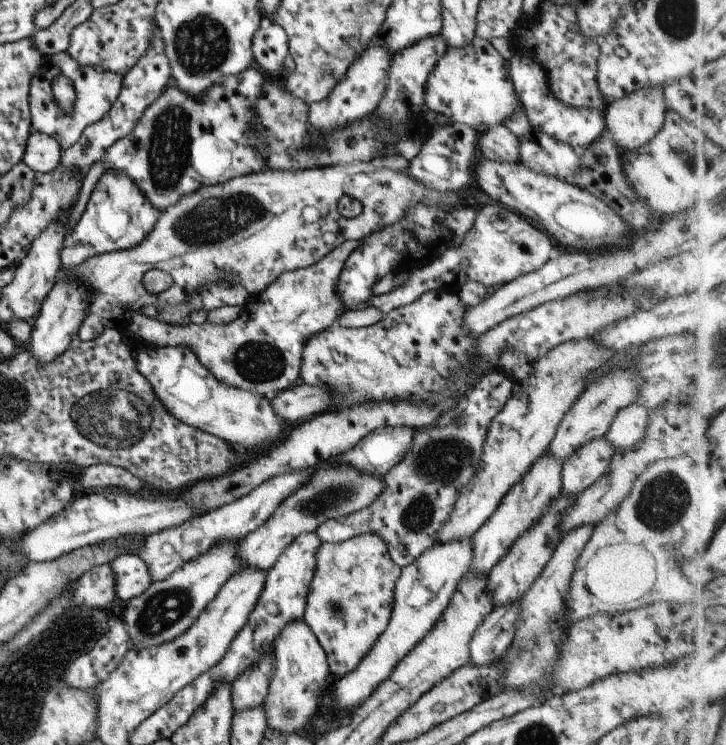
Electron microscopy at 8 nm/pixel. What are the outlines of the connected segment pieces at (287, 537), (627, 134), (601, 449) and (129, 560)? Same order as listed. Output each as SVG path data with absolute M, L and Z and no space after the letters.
M348 464L324 466L316 472L310 472L306 484L300 484L286 500L283 500L262 526L240 539L240 569L256 568L267 572L300 534L315 531L325 520L343 519L368 508L376 502L378 496L382 496L384 488L386 484L382 476L364 474L356 468L350 468Z
M664 87L640 88L606 106L604 109L605 126L622 152L636 151L644 144L648 144L653 136L656 136L656 133L662 128L668 110L666 100L664 100Z
M600 436L576 448L562 465L562 494L578 496L608 472L616 451L612 444Z
M122 555L110 563L116 582L116 599L119 604L126 604L136 598L152 583L148 565L138 555Z

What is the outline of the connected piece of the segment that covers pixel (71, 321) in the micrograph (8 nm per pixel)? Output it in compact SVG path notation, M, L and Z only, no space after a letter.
M58 279L48 296L44 299L40 312L31 321L30 352L34 354L40 364L48 364L66 352L72 340L78 334L84 318L88 316L88 294L90 290L72 282L72 280Z

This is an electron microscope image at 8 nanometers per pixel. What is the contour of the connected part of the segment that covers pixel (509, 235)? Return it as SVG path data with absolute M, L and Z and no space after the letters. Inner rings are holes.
M500 205L478 207L478 216L474 226L466 232L462 244L458 248L447 248L446 252L429 260L422 266L413 262L404 271L408 278L404 284L394 288L388 294L382 296L370 296L368 302L364 302L363 308L377 308L384 314L392 312L396 308L412 304L420 295L430 290L458 294L466 282L480 282L486 286L500 286L519 276L538 270L545 262L555 259L561 252L546 232L532 225L524 216Z

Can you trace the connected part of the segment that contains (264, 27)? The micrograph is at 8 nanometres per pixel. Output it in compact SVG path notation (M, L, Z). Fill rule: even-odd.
M261 17L259 27L252 40L254 66L263 73L276 72L288 65L289 44L286 31L277 24Z

